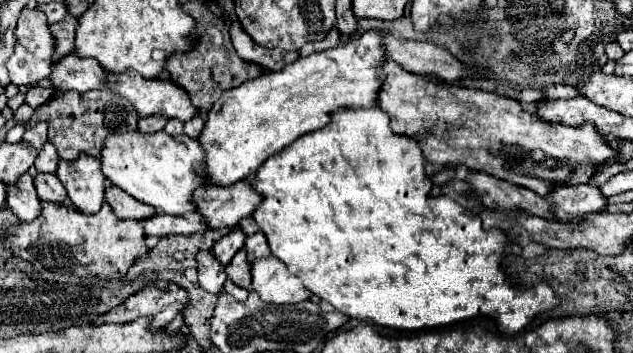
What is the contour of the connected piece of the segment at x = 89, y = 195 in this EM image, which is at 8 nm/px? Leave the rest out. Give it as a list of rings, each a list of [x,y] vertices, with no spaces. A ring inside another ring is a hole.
[[[79,155],[73,161],[61,159],[55,175],[81,213],[91,215],[101,209],[101,189],[105,201],[105,175],[101,173],[99,159],[89,155]]]

